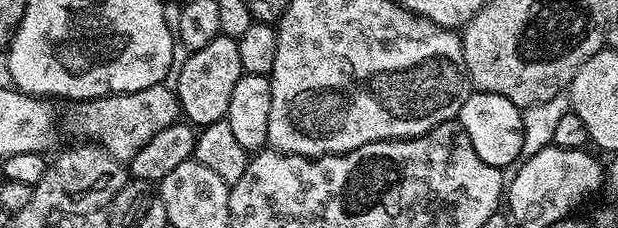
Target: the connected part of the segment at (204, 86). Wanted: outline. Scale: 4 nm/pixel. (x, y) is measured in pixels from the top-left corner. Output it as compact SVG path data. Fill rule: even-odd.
M221 35L196 53L188 53L184 66L173 81L182 116L196 127L224 120L229 111L229 98L233 96L233 87L237 87L237 79L241 79L243 74L241 51L238 40L234 37Z

